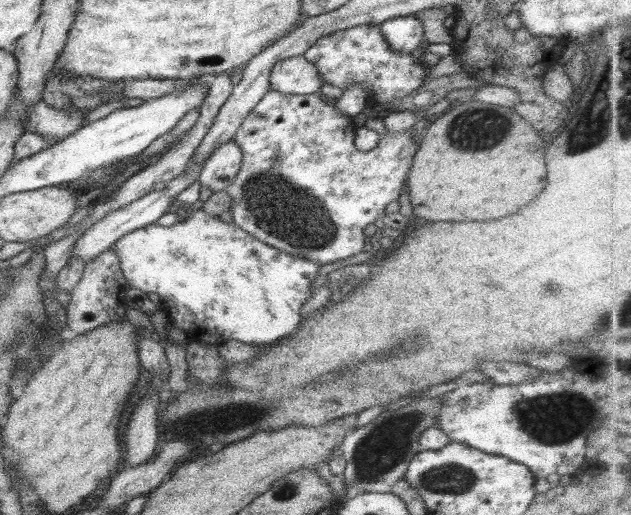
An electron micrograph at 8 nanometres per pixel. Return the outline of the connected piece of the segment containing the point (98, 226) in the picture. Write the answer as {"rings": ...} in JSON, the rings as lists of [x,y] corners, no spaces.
{"rings":[[[191,163],[191,165],[181,174],[177,175],[176,178],[166,182],[162,190],[151,190],[143,197],[105,214],[103,218],[95,221],[90,227],[86,227],[73,247],[71,259],[72,257],[76,257],[76,259],[83,260],[83,263],[87,263],[93,259],[93,257],[99,255],[99,253],[113,246],[123,235],[127,235],[127,233],[131,233],[131,231],[135,231],[135,229],[154,224],[159,217],[167,212],[170,204],[174,198],[177,197],[177,194],[198,179],[201,168],[203,168],[203,163],[199,163],[199,165],[197,165],[197,163]]]}

